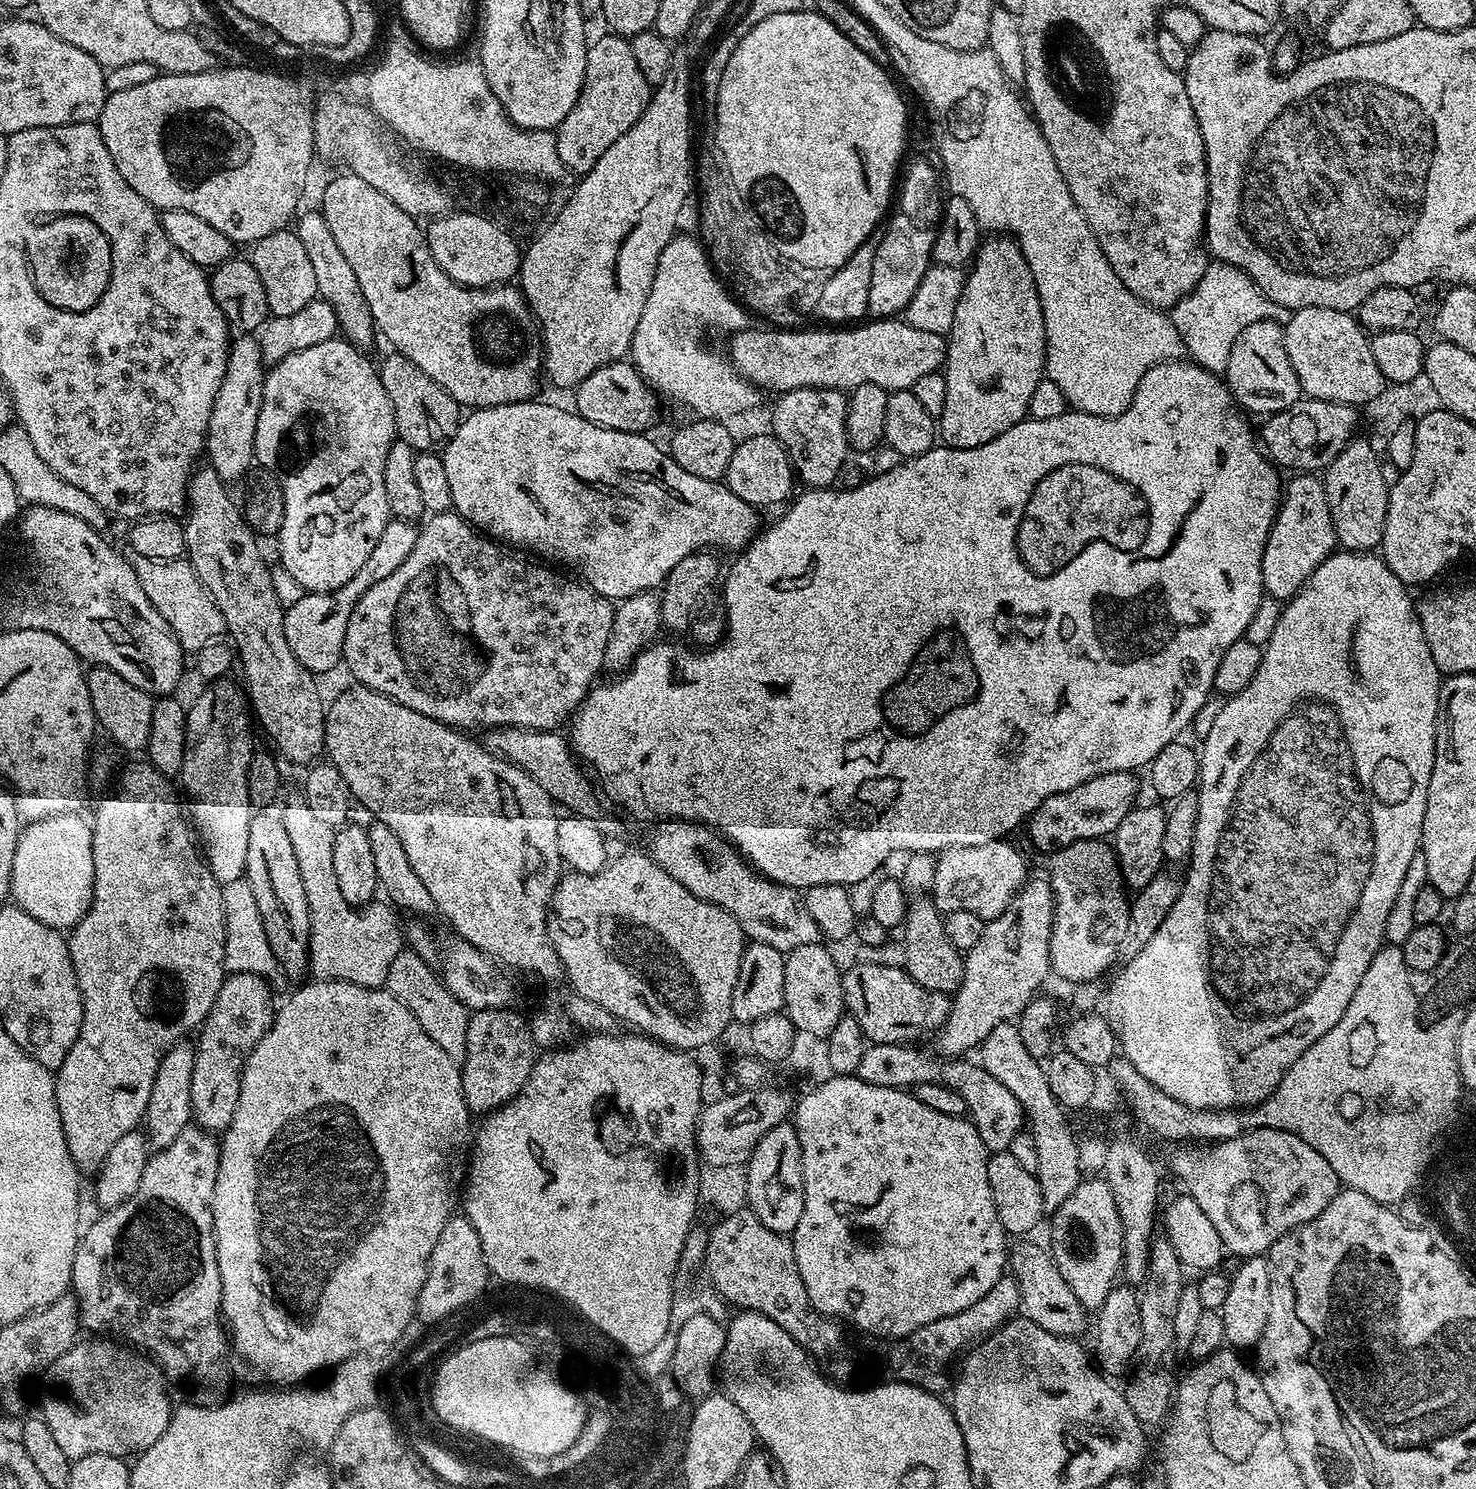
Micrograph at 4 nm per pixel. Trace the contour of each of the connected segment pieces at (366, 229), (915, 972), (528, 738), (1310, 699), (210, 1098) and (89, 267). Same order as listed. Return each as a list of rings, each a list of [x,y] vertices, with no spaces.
[[[336,174],[324,188],[322,211],[326,226],[330,226],[342,255],[358,277],[358,286],[362,286],[379,335],[384,335],[399,355],[410,358],[422,374],[430,374],[450,398],[468,410],[517,404],[537,395],[536,372],[538,376],[542,368],[542,337],[519,287],[502,283],[491,288],[467,288],[451,280],[432,257],[425,233],[416,225],[417,217],[406,214],[382,190],[374,190],[370,182],[362,182],[357,176]]]
[[[924,894],[913,895],[908,902],[908,913],[902,925],[903,932],[904,961],[902,961],[902,967],[908,976],[914,978],[914,982],[918,982],[918,986],[926,986],[926,990],[931,992],[955,994],[963,982],[965,957],[956,949],[954,942],[950,942],[949,936],[946,935],[944,916],[937,910],[936,901]]]
[[[497,728],[485,731],[482,743],[489,752],[499,753],[503,759],[530,773],[534,782],[538,782],[538,786],[542,786],[542,790],[546,790],[546,794],[550,794],[550,798],[557,805],[565,804],[569,813],[584,814],[587,813],[587,808],[596,804],[592,797],[594,784],[591,779],[588,781],[584,777],[585,769],[581,761],[574,755],[569,741],[565,737],[563,740],[560,734],[556,730],[536,732],[533,728]]]
[[[1337,550],[1337,551],[1335,551],[1335,552],[1333,552],[1333,553],[1332,553],[1332,555],[1331,555],[1331,556],[1328,556],[1328,557],[1327,557],[1327,558],[1326,558],[1326,559],[1325,559],[1325,560],[1323,560],[1323,562],[1322,562],[1322,563],[1320,563],[1320,564],[1319,564],[1319,566],[1318,566],[1318,567],[1317,567],[1317,568],[1316,568],[1316,569],[1315,569],[1315,570],[1314,570],[1314,574],[1310,574],[1310,578],[1309,578],[1309,579],[1308,579],[1308,581],[1307,581],[1307,582],[1305,582],[1305,584],[1304,584],[1304,585],[1303,585],[1303,586],[1302,586],[1302,587],[1300,587],[1300,590],[1299,590],[1299,592],[1297,592],[1297,593],[1296,593],[1296,595],[1295,595],[1295,596],[1293,596],[1293,597],[1292,597],[1292,599],[1291,599],[1291,600],[1289,600],[1289,601],[1287,601],[1287,603],[1285,603],[1285,604],[1284,604],[1284,605],[1283,605],[1283,607],[1281,607],[1281,609],[1280,609],[1280,617],[1279,617],[1279,618],[1278,618],[1278,626],[1274,626],[1274,634],[1273,634],[1273,635],[1272,635],[1272,636],[1271,636],[1271,637],[1270,637],[1270,638],[1269,638],[1269,640],[1268,640],[1268,642],[1267,642],[1267,644],[1265,644],[1265,645],[1263,645],[1263,648],[1262,648],[1262,651],[1263,651],[1263,654],[1264,654],[1264,657],[1263,657],[1263,658],[1262,658],[1262,662],[1261,662],[1261,663],[1260,663],[1260,665],[1259,665],[1259,666],[1258,666],[1258,674],[1254,674],[1254,678],[1250,678],[1250,686],[1246,686],[1246,690],[1242,690],[1242,691],[1241,691],[1241,692],[1238,692],[1238,693],[1235,693],[1235,694],[1232,694],[1232,695],[1229,695],[1229,696],[1228,696],[1228,697],[1227,697],[1227,699],[1225,699],[1225,700],[1224,700],[1224,705],[1223,705],[1223,706],[1222,706],[1222,710],[1218,710],[1218,718],[1214,718],[1214,727],[1212,727],[1212,729],[1211,729],[1211,730],[1210,730],[1210,734],[1209,734],[1209,735],[1208,735],[1208,736],[1206,736],[1206,737],[1203,737],[1203,740],[1202,740],[1202,744],[1204,744],[1204,752],[1203,752],[1203,748],[1202,748],[1202,751],[1201,751],[1201,752],[1200,752],[1200,753],[1199,753],[1199,757],[1200,757],[1200,779],[1199,779],[1199,781],[1198,781],[1198,795],[1199,795],[1199,798],[1200,798],[1200,805],[1199,805],[1199,806],[1198,806],[1198,826],[1197,826],[1197,827],[1196,827],[1196,837],[1195,837],[1195,838],[1194,838],[1194,850],[1193,850],[1193,851],[1192,851],[1192,859],[1191,859],[1191,861],[1190,861],[1190,863],[1189,863],[1189,864],[1188,864],[1188,865],[1187,865],[1187,868],[1186,868],[1186,871],[1188,871],[1188,877],[1187,877],[1187,876],[1186,876],[1186,875],[1185,875],[1185,876],[1184,876],[1184,877],[1183,877],[1183,880],[1182,880],[1182,887],[1181,887],[1181,889],[1180,889],[1180,893],[1179,893],[1179,894],[1178,894],[1178,902],[1174,902],[1174,910],[1170,910],[1170,914],[1166,914],[1166,922],[1162,922],[1162,926],[1158,926],[1158,931],[1157,931],[1157,932],[1155,932],[1155,933],[1154,933],[1154,938],[1150,938],[1150,942],[1146,942],[1146,943],[1145,943],[1145,944],[1142,944],[1142,945],[1139,945],[1139,948],[1138,948],[1138,951],[1137,951],[1137,952],[1140,952],[1140,953],[1138,953],[1138,954],[1137,954],[1137,956],[1136,956],[1136,957],[1134,957],[1134,958],[1133,958],[1133,960],[1132,960],[1132,961],[1130,961],[1130,962],[1129,962],[1129,964],[1128,964],[1128,965],[1126,965],[1126,966],[1125,966],[1125,968],[1124,968],[1124,970],[1123,970],[1123,971],[1122,971],[1122,972],[1121,972],[1121,973],[1120,973],[1120,974],[1119,974],[1119,975],[1118,975],[1118,976],[1117,976],[1117,977],[1116,977],[1116,978],[1115,978],[1115,979],[1114,979],[1114,980],[1113,980],[1113,982],[1112,982],[1112,986],[1111,986],[1111,984],[1110,984],[1110,985],[1109,985],[1109,986],[1108,986],[1108,987],[1107,987],[1107,990],[1106,990],[1106,1004],[1107,1004],[1107,1000],[1108,1000],[1108,1012],[1107,1012],[1107,1011],[1106,1011],[1106,1019],[1107,1019],[1107,1021],[1108,1021],[1108,1023],[1109,1023],[1109,1024],[1111,1024],[1111,1026],[1112,1026],[1112,1028],[1113,1028],[1113,1030],[1115,1030],[1115,1032],[1116,1032],[1116,1038],[1117,1038],[1117,1041],[1118,1041],[1118,1048],[1119,1048],[1119,1051],[1120,1051],[1120,1052],[1121,1052],[1121,1053],[1122,1053],[1122,1055],[1124,1055],[1124,1057],[1125,1057],[1125,1058],[1127,1058],[1127,1059],[1128,1059],[1128,1061],[1129,1061],[1129,1062],[1130,1062],[1130,1063],[1131,1063],[1131,1064],[1133,1064],[1133,1066],[1135,1066],[1135,1067],[1136,1067],[1136,1069],[1137,1069],[1137,1070],[1138,1070],[1138,1074],[1142,1074],[1142,1078],[1146,1078],[1146,1079],[1147,1079],[1147,1080],[1149,1080],[1149,1082],[1150,1082],[1150,1083],[1152,1083],[1152,1084],[1153,1084],[1153,1085],[1154,1085],[1154,1086],[1158,1086],[1158,1090],[1162,1090],[1162,1094],[1170,1094],[1170,1098],[1178,1098],[1178,1102],[1182,1102],[1182,1103],[1183,1103],[1183,1104],[1185,1104],[1185,1105],[1186,1105],[1186,1106],[1187,1106],[1187,1107],[1188,1107],[1188,1108],[1251,1108],[1251,1107],[1252,1107],[1252,1105],[1253,1105],[1253,1104],[1261,1104],[1261,1103],[1262,1103],[1262,1102],[1263,1102],[1263,1100],[1264,1100],[1264,1099],[1265,1099],[1265,1098],[1267,1098],[1267,1096],[1269,1096],[1269,1094],[1270,1094],[1270,1093],[1272,1093],[1272,1092],[1273,1092],[1273,1091],[1274,1091],[1274,1090],[1275,1090],[1275,1089],[1276,1089],[1276,1088],[1277,1088],[1277,1087],[1278,1087],[1278,1085],[1280,1085],[1280,1083],[1281,1083],[1281,1082],[1282,1082],[1282,1078],[1283,1078],[1283,1077],[1284,1077],[1284,1076],[1285,1076],[1285,1074],[1287,1074],[1287,1073],[1288,1073],[1288,1071],[1289,1071],[1289,1070],[1290,1070],[1290,1066],[1291,1066],[1291,1065],[1292,1065],[1292,1064],[1293,1064],[1293,1063],[1294,1063],[1294,1062],[1298,1062],[1298,1058],[1302,1058],[1302,1054],[1306,1054],[1306,1050],[1310,1050],[1310,1046],[1314,1046],[1314,1042],[1318,1042],[1318,1038],[1322,1038],[1322,1034],[1326,1034],[1326,1030],[1330,1030],[1330,1029],[1331,1029],[1331,1028],[1332,1028],[1332,1027],[1333,1027],[1333,1026],[1334,1026],[1334,1022],[1338,1022],[1338,1018],[1342,1018],[1342,1014],[1346,1014],[1346,1006],[1350,1006],[1350,998],[1354,998],[1354,990],[1358,990],[1358,982],[1362,982],[1362,974],[1366,974],[1366,966],[1370,966],[1370,962],[1371,962],[1371,961],[1372,961],[1372,959],[1373,959],[1373,958],[1374,958],[1374,954],[1378,954],[1378,950],[1379,950],[1379,949],[1380,949],[1380,948],[1382,948],[1382,947],[1385,947],[1385,944],[1386,944],[1386,941],[1385,941],[1385,939],[1384,939],[1384,931],[1385,931],[1385,930],[1386,930],[1386,918],[1390,918],[1390,906],[1394,906],[1394,902],[1395,902],[1395,901],[1396,901],[1396,899],[1397,899],[1397,898],[1398,898],[1398,890],[1399,890],[1399,889],[1401,889],[1401,887],[1402,887],[1402,878],[1406,878],[1406,870],[1407,870],[1407,869],[1409,869],[1409,867],[1410,867],[1410,858],[1414,858],[1414,857],[1415,857],[1415,856],[1417,856],[1417,855],[1418,855],[1418,853],[1419,853],[1419,852],[1420,852],[1420,851],[1421,851],[1421,847],[1420,847],[1420,835],[1421,835],[1421,834],[1422,834],[1422,818],[1423,818],[1423,817],[1424,817],[1424,815],[1425,815],[1425,814],[1426,814],[1426,798],[1427,798],[1427,797],[1428,797],[1428,787],[1429,787],[1429,786],[1430,786],[1430,774],[1431,774],[1431,773],[1432,773],[1432,771],[1433,771],[1433,770],[1434,770],[1434,758],[1435,758],[1435,757],[1436,757],[1436,718],[1437,718],[1437,716],[1439,716],[1439,714],[1440,714],[1440,705],[1441,705],[1441,703],[1442,703],[1442,701],[1441,701],[1441,698],[1440,698],[1440,685],[1441,685],[1441,683],[1442,683],[1442,673],[1441,673],[1441,671],[1440,671],[1440,667],[1439,667],[1439,666],[1437,666],[1437,664],[1436,664],[1436,663],[1435,663],[1435,662],[1434,662],[1434,654],[1430,654],[1430,646],[1429,646],[1429,645],[1428,645],[1428,643],[1427,643],[1427,642],[1426,642],[1426,634],[1422,634],[1422,622],[1421,622],[1421,621],[1420,621],[1420,614],[1419,614],[1419,611],[1418,611],[1418,608],[1417,608],[1417,605],[1416,605],[1416,604],[1415,604],[1415,603],[1414,603],[1414,600],[1413,600],[1413,604],[1412,604],[1412,596],[1411,596],[1411,594],[1410,594],[1410,593],[1408,593],[1408,592],[1411,592],[1411,591],[1410,591],[1410,588],[1409,588],[1409,585],[1407,585],[1407,584],[1404,584],[1404,583],[1403,583],[1403,582],[1401,582],[1401,580],[1399,580],[1399,578],[1398,578],[1398,577],[1397,577],[1397,576],[1396,576],[1396,575],[1395,575],[1395,574],[1394,574],[1394,570],[1390,570],[1390,566],[1386,566],[1386,562],[1385,562],[1385,561],[1384,561],[1384,560],[1383,560],[1383,558],[1381,558],[1381,557],[1380,557],[1380,556],[1379,556],[1379,555],[1376,555],[1376,554],[1369,554],[1369,553],[1366,553],[1366,552],[1349,552],[1349,551],[1347,551],[1347,550]]]
[[[233,972],[225,975],[218,990],[218,998],[199,1029],[200,1041],[194,1044],[196,1057],[192,1079],[192,1120],[206,1132],[223,1134],[228,1131],[234,1110],[238,1110],[244,1064],[250,1058],[254,1046],[258,1046],[258,1042],[262,1042],[262,1038],[272,1029],[272,1017],[276,1014],[277,1005],[272,1004],[272,988],[268,982],[265,977],[253,973]]]
[[[92,216],[60,218],[54,224],[42,222],[40,226],[32,222],[28,248],[38,284],[52,302],[66,308],[86,308],[96,300],[108,278],[108,248],[104,236],[104,228]]]

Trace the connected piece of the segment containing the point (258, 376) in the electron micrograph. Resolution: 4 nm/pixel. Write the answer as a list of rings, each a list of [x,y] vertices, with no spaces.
[[[240,334],[237,337],[237,340],[235,337],[231,341],[228,349],[226,374],[222,378],[222,386],[218,386],[218,394],[210,410],[206,437],[207,463],[218,474],[218,478],[225,482],[233,482],[232,480],[238,479],[240,475],[243,477],[253,467],[256,450],[254,438],[266,375],[265,365],[260,359],[257,337],[252,334]]]

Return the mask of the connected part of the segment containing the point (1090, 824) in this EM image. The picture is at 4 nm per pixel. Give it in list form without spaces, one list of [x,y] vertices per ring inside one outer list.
[[[1111,772],[1090,778],[1090,782],[1082,782],[1082,786],[1074,786],[1074,790],[1046,798],[1026,824],[1033,846],[1040,852],[1051,854],[1079,840],[1111,837],[1118,830],[1122,818],[1137,807],[1136,778],[1130,772]]]

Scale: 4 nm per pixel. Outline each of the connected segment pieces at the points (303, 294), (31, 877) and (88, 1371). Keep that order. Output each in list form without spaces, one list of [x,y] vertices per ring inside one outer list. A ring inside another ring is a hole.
[[[283,227],[274,234],[266,234],[266,238],[251,245],[250,252],[254,270],[258,270],[258,278],[262,278],[262,286],[266,290],[266,306],[272,316],[295,314],[302,310],[302,306],[317,299],[318,281],[314,278],[314,266],[296,231]]]
[[[73,813],[29,821],[20,832],[11,866],[13,903],[44,925],[66,932],[75,928],[92,904],[92,832]]]
[[[88,1339],[92,1340],[86,1341],[85,1344],[83,1342],[73,1344],[70,1350],[66,1350],[66,1354],[59,1356],[46,1369],[48,1397],[44,1400],[42,1419],[46,1422],[46,1426],[50,1426],[50,1434],[54,1434],[62,1454],[66,1454],[71,1461],[86,1458],[86,1454],[135,1457],[150,1446],[154,1446],[158,1438],[162,1438],[166,1426],[172,1421],[174,1403],[172,1404],[171,1398],[168,1397],[166,1385],[155,1384],[140,1373],[147,1370],[146,1361],[132,1360],[131,1354],[127,1352],[129,1349],[111,1339]]]

